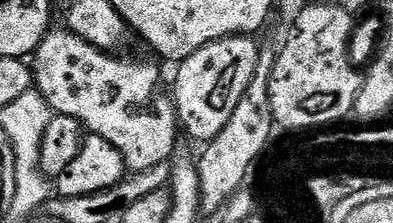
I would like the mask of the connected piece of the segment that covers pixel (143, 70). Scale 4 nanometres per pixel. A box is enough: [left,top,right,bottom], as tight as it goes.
[30,27,178,173]

